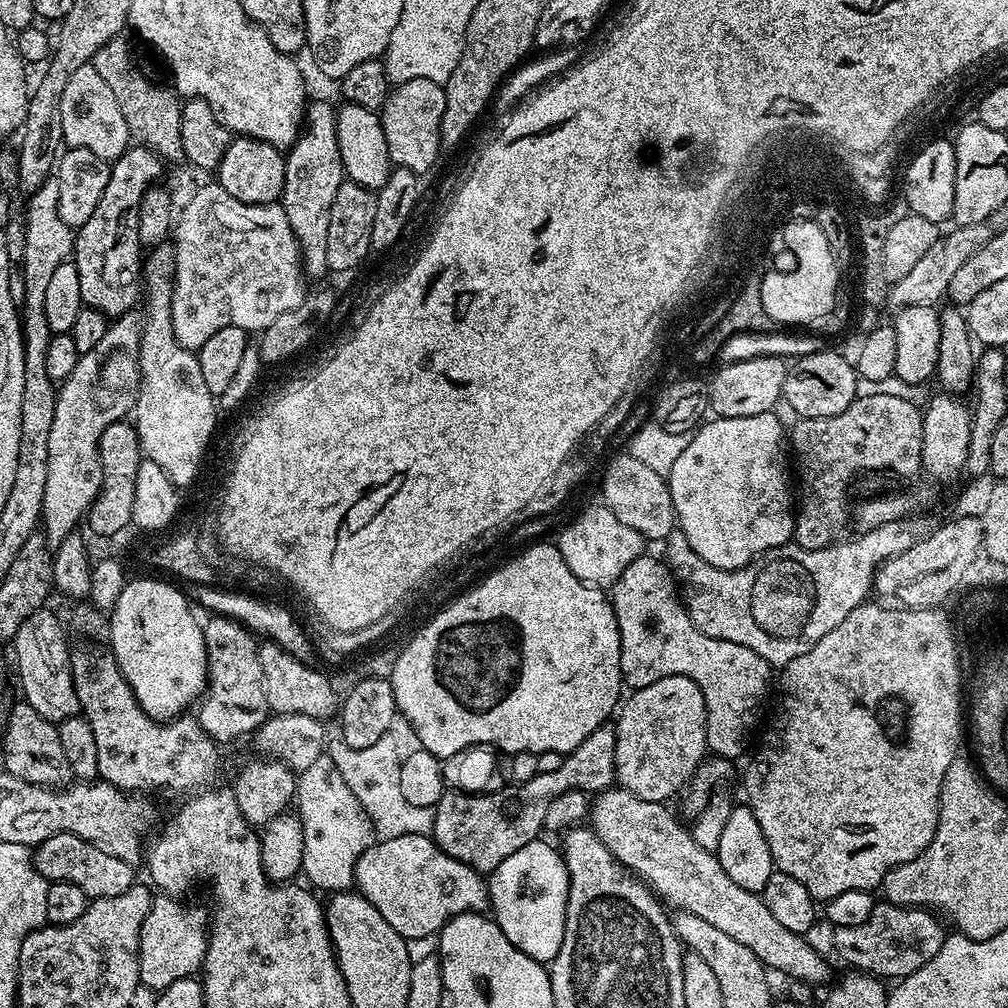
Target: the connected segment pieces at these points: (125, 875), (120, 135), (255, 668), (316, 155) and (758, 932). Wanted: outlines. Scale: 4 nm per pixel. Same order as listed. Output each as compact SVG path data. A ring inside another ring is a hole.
M56 832L53 836L39 841L34 848L34 863L49 882L53 880L69 880L78 886L90 898L122 894L134 882L133 865L129 861L110 854L105 848L91 844L73 832Z
M91 63L80 66L78 70L71 74L62 92L58 113L58 126L61 126L62 134L69 147L90 149L92 153L98 154L99 157L109 162L115 160L124 151L127 151L132 135L126 126L126 120L122 115L122 108L119 106L116 95L111 91L110 86L107 85L106 81L102 79L102 76L94 70Z
M217 614L210 619L213 620L205 619L202 624L209 661L206 691L198 704L200 726L217 742L236 740L239 736L251 737L270 715L260 644L239 621Z
M315 100L307 105L306 127L284 161L282 207L296 235L297 245L302 249L303 271L327 273L331 207L334 206L334 198L338 198L338 186L344 184L346 175L336 137L337 109L331 108L324 100Z
M609 786L597 791L595 796L590 804L592 831L612 851L612 855L621 864L647 881L663 901L669 900L670 903L676 905L674 907L677 909L690 912L697 915L698 918L710 922L712 926L716 926L718 930L730 935L735 941L742 942L743 946L748 946L769 969L787 973L792 980L805 980L807 984L819 986L827 978L828 964L824 961L827 959L812 949L801 933L791 932L786 930L786 926L781 926L774 919L774 914L770 914L770 910L766 910L763 899L757 893L742 890L742 886L734 886L734 882L730 882L726 870L722 870L719 858L715 854L707 852L702 846L698 846L698 842L694 842L691 831L687 827L683 828L672 817L667 803L646 802L619 786Z

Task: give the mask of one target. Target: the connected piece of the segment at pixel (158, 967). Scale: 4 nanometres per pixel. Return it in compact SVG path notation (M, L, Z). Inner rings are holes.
M157 895L142 922L140 931L140 983L143 987L159 990L170 986L178 978L195 977L201 971L208 948L205 929L200 929L188 917L188 912L176 900Z

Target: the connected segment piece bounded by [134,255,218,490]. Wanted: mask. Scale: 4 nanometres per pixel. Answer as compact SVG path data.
M171 255L152 256L142 264L142 326L139 346L140 374L142 381L136 395L134 407L134 427L140 437L140 446L143 455L149 460L157 460L168 470L177 489L184 490L187 484L196 480L200 472L200 463L204 460L204 451L212 440L212 431L216 428L217 397L213 396L210 386L202 379L202 366L199 355L193 349L183 348L176 341L172 329L172 286L176 261Z

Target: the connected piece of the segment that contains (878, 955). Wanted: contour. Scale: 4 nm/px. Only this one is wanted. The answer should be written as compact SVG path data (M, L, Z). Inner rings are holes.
M876 902L873 903L872 913L866 922L858 922L858 926L835 925L833 930L835 951L840 952L841 958L846 963L854 964L858 967L855 969L861 970L863 973L871 974L876 978L885 978L884 976L903 978L921 968L926 962L930 962L930 958L934 958L934 954L940 952L946 939L946 933L939 922L941 923L927 908L909 908L898 904Z

